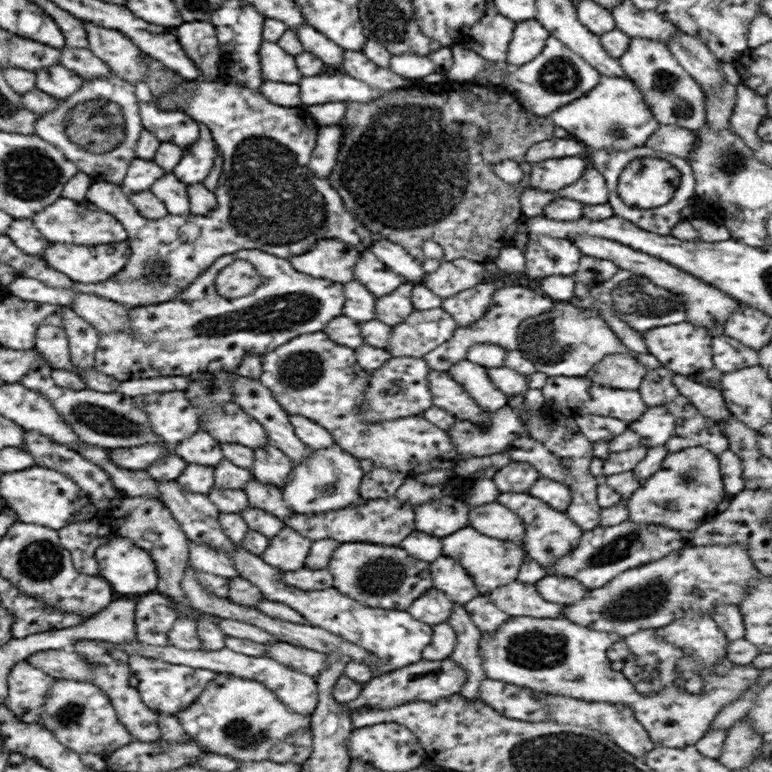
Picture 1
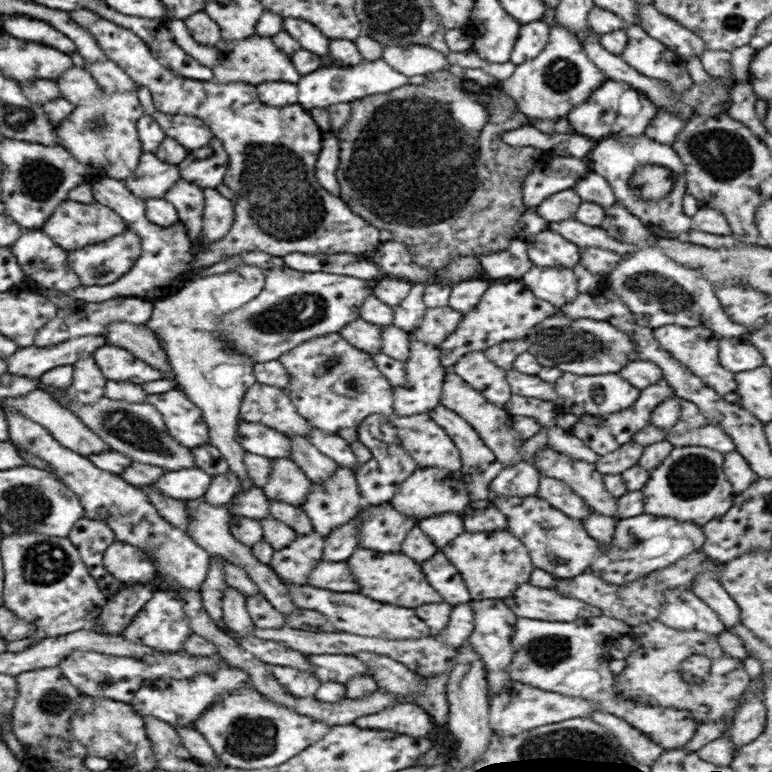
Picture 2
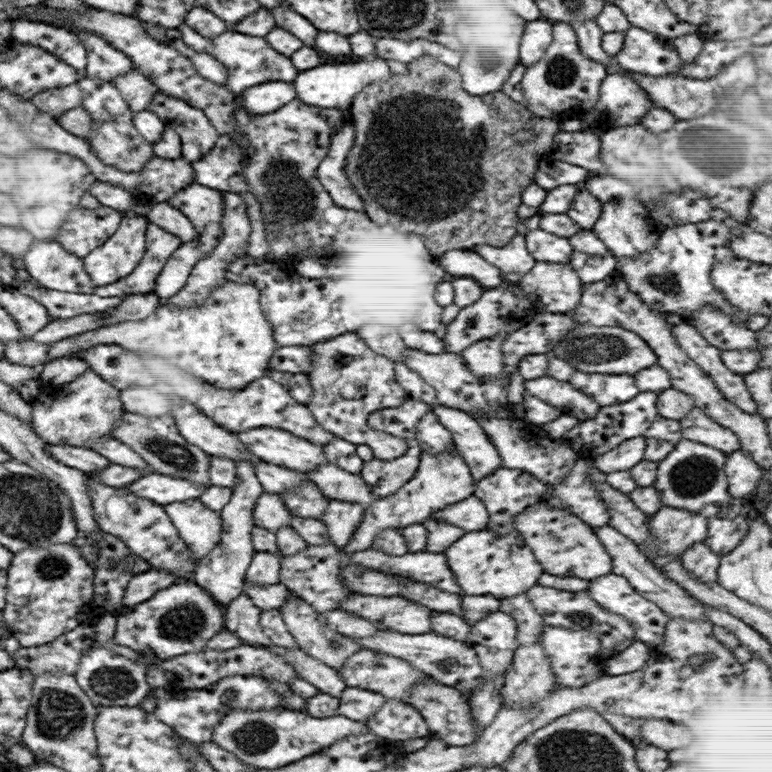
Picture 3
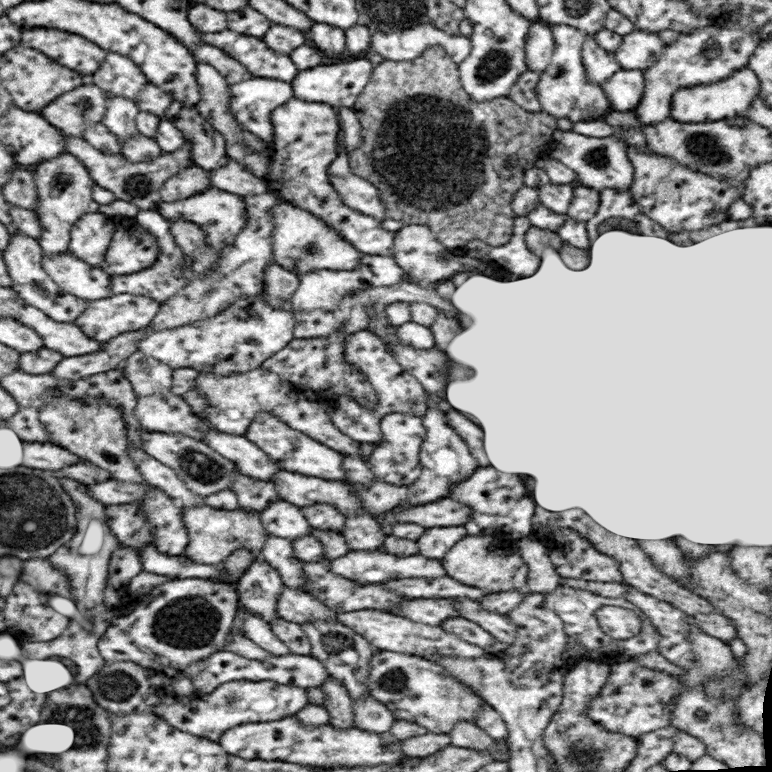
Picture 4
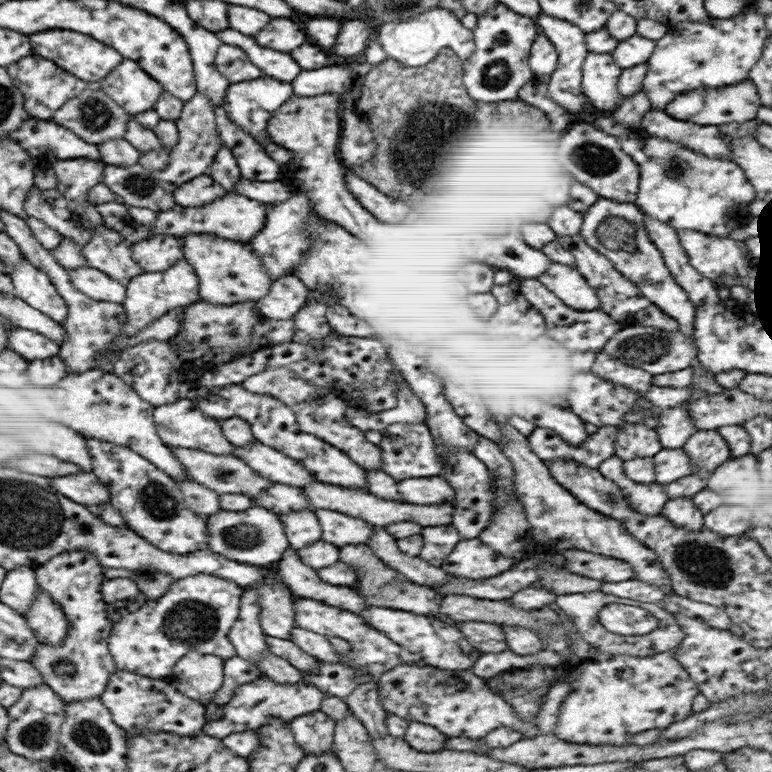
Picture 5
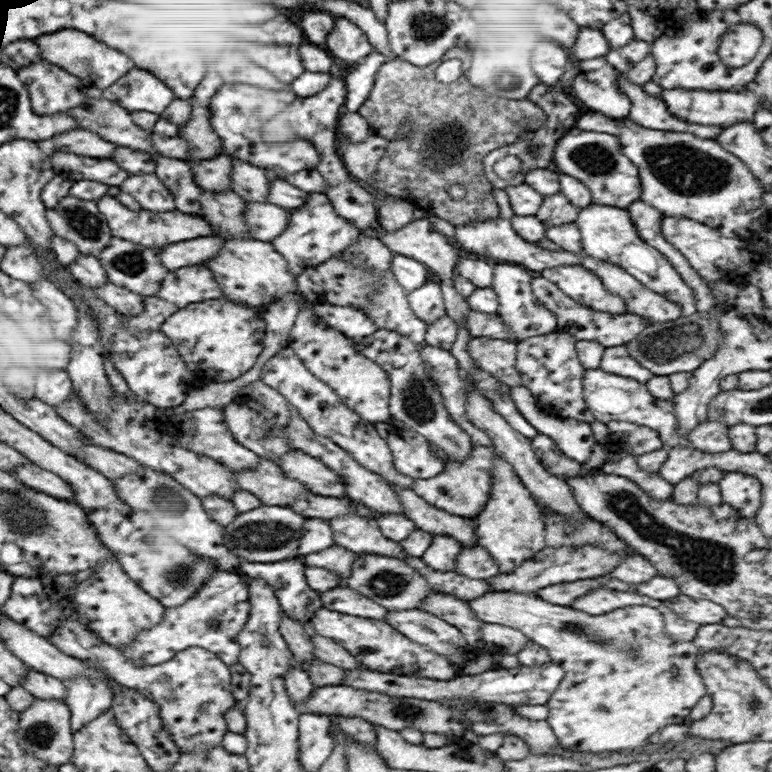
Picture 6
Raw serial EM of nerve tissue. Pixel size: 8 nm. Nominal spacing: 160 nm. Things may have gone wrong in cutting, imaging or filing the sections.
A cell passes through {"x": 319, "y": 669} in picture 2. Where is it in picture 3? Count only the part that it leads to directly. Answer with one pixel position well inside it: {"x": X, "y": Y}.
{"x": 391, "y": 677}

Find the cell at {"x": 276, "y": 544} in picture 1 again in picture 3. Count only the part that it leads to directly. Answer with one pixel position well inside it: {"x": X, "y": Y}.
{"x": 314, "y": 575}

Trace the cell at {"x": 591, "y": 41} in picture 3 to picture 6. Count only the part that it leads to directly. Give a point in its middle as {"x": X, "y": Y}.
{"x": 597, "y": 86}

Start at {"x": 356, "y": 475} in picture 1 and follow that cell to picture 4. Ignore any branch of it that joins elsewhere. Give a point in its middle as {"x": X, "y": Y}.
{"x": 361, "y": 532}

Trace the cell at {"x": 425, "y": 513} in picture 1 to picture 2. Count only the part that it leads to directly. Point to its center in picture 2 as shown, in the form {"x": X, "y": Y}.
{"x": 444, "y": 528}

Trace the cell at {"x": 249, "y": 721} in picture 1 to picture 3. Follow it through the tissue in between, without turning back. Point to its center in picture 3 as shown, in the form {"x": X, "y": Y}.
{"x": 261, "y": 739}

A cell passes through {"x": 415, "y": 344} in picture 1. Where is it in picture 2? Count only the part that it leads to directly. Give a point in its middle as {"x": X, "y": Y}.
{"x": 437, "y": 323}

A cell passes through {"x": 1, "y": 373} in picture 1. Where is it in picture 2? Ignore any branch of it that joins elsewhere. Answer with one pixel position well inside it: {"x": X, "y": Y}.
{"x": 30, "y": 361}

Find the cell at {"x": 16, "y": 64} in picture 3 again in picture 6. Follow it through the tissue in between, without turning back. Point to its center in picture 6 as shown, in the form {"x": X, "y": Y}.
{"x": 52, "y": 90}

